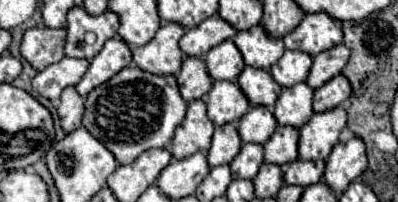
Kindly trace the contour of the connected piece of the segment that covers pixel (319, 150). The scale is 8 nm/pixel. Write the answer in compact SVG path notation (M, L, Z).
M335 107L325 113L315 113L307 125L299 129L299 159L303 161L325 161L339 139L341 129L347 123L347 113Z

